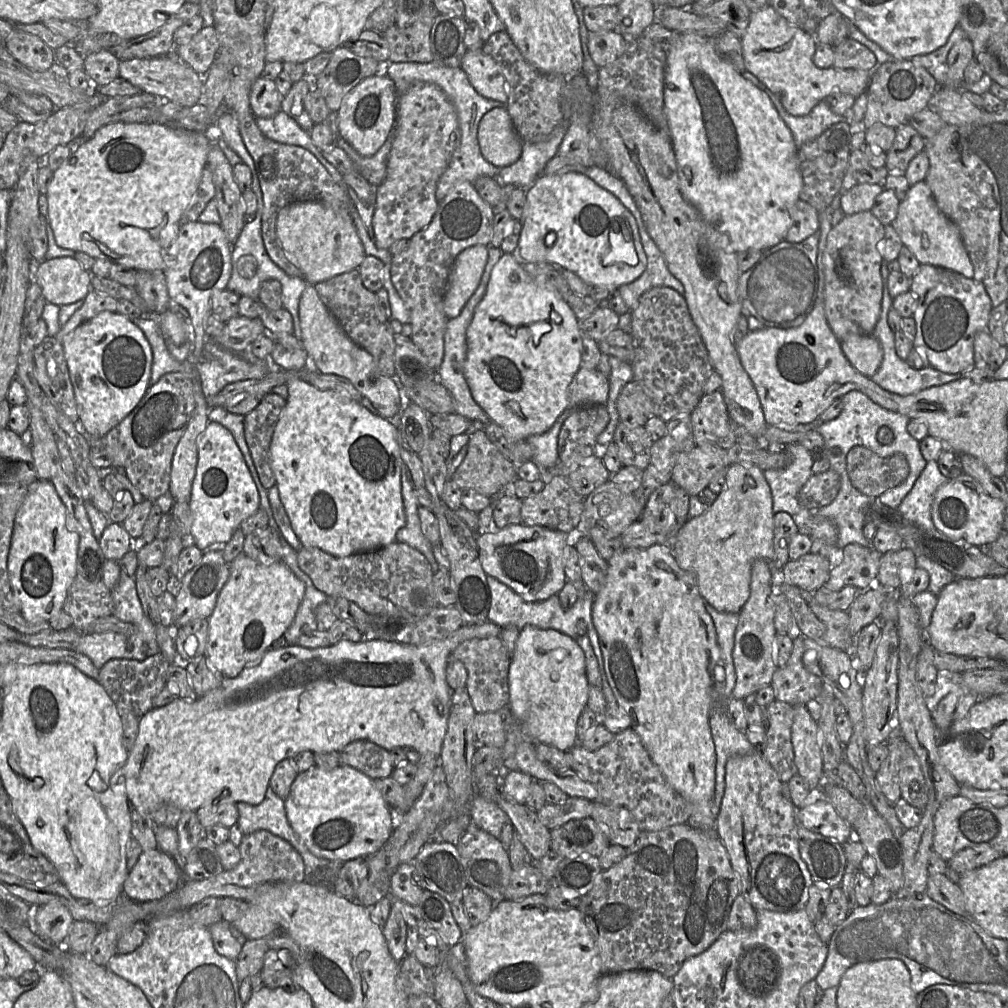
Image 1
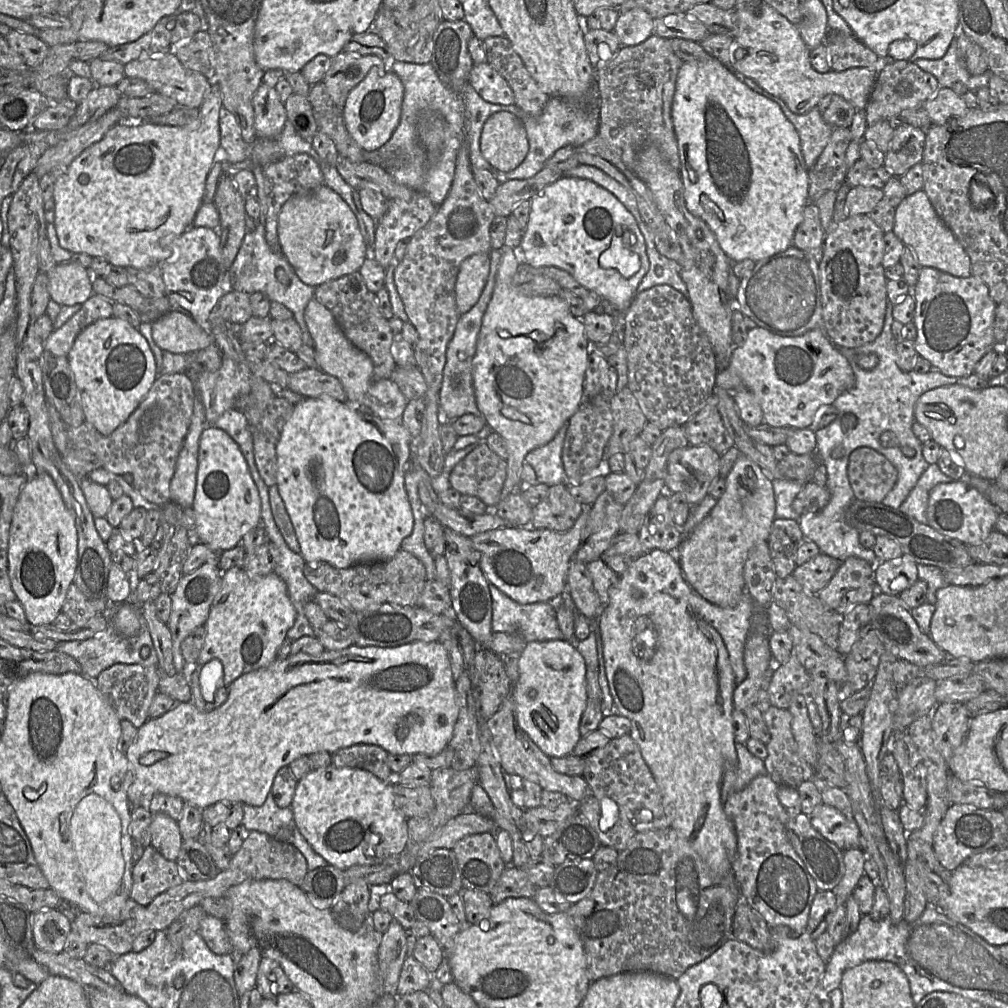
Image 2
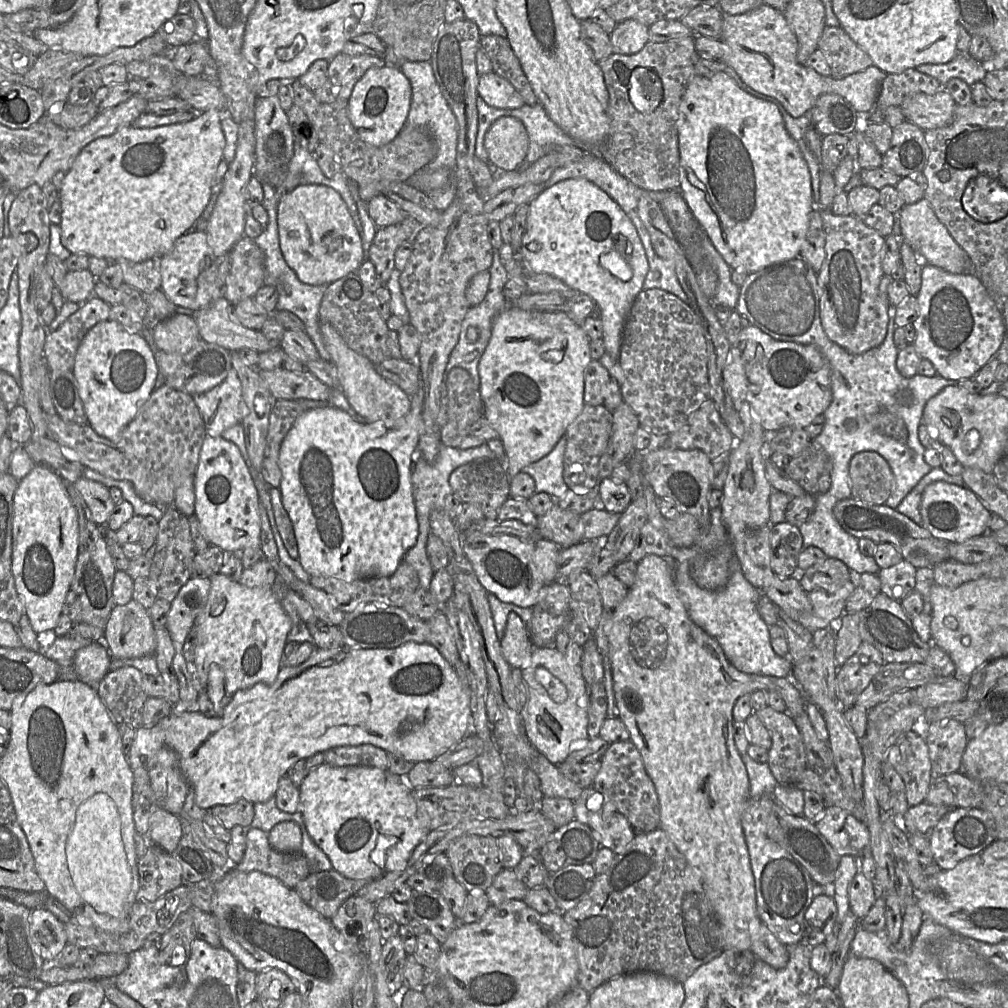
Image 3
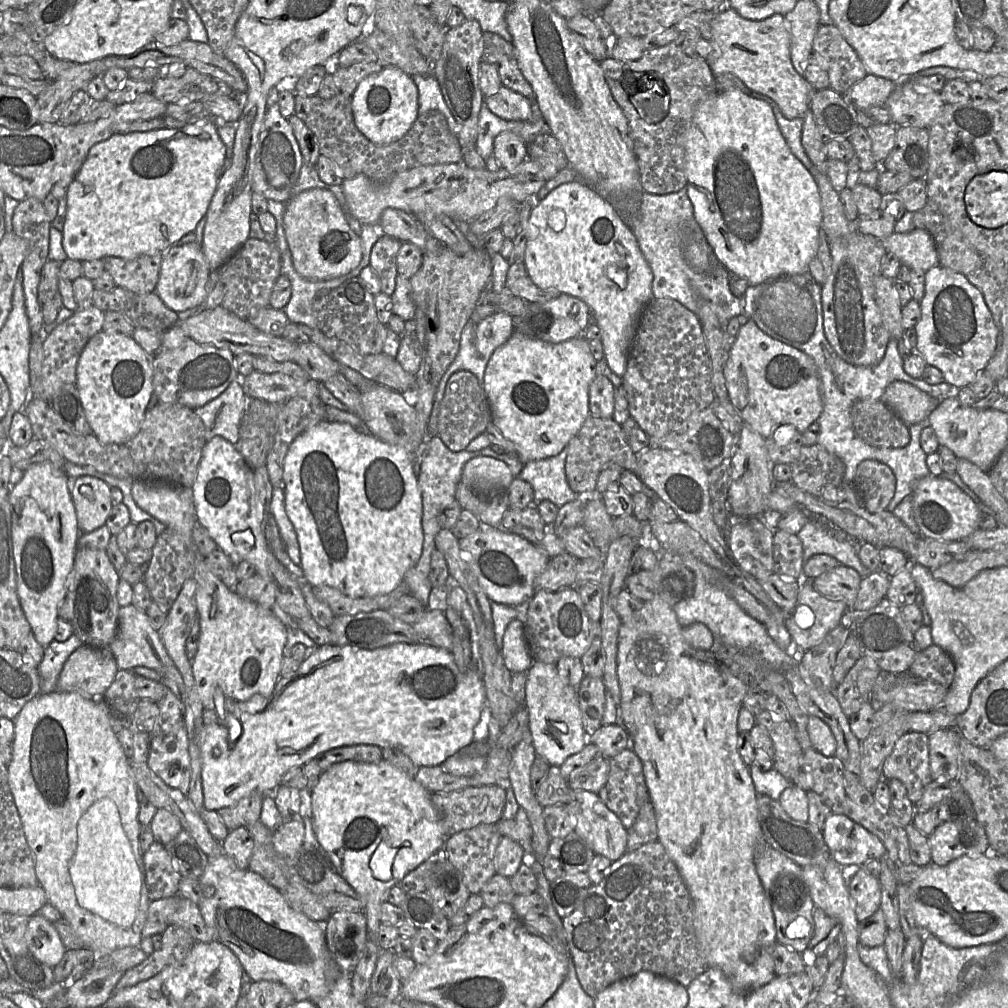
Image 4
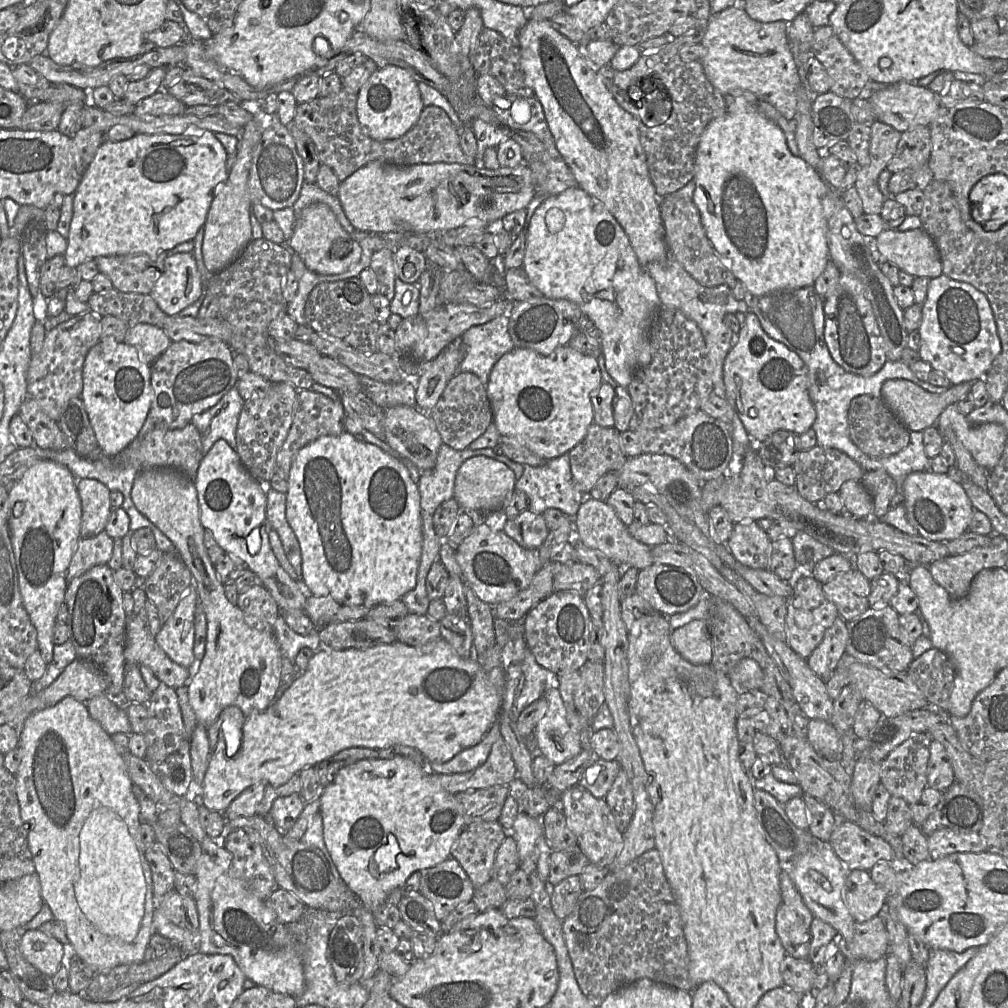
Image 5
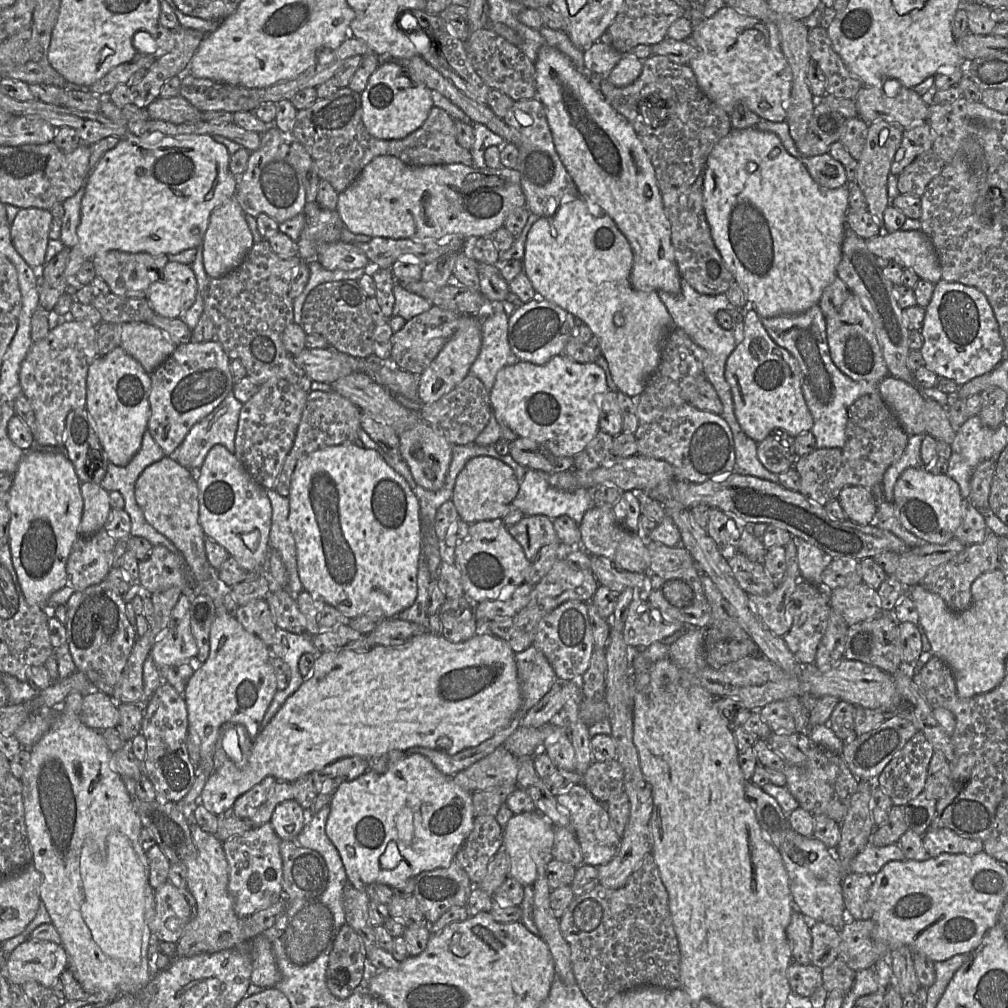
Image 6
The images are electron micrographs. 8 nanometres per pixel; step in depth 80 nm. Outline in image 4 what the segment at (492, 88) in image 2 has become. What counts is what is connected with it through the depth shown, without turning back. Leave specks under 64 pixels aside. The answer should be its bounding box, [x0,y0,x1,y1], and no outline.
[484,85,543,122]

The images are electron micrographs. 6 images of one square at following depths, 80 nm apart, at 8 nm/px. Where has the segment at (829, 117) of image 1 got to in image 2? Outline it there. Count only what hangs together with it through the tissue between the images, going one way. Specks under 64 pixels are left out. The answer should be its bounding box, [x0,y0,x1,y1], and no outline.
[735,73,833,169]

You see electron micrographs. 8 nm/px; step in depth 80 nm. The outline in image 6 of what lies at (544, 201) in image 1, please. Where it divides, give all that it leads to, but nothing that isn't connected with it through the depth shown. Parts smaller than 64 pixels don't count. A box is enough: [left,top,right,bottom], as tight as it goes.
[523,197,674,401]

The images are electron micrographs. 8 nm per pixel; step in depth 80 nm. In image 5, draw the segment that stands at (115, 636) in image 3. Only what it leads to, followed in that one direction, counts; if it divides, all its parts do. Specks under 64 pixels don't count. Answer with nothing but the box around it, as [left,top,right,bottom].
[124,613,189,689]

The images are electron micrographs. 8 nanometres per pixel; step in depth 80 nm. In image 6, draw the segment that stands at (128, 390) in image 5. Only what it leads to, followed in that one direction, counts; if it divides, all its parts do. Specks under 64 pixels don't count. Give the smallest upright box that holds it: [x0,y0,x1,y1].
[86,346,151,466]

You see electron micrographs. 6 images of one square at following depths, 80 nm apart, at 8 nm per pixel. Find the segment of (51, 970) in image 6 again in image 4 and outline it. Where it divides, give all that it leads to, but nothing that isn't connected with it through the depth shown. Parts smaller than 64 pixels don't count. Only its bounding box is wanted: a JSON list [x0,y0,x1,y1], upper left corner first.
[25,913,67,969]

